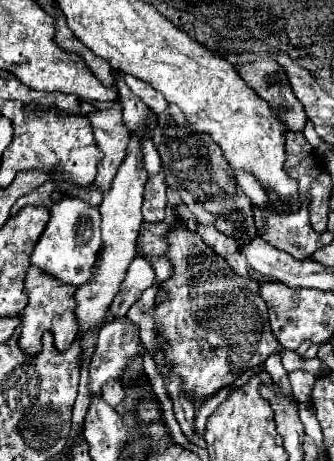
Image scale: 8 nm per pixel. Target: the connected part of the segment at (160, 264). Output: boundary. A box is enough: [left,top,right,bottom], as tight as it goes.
[147,257,173,285]

